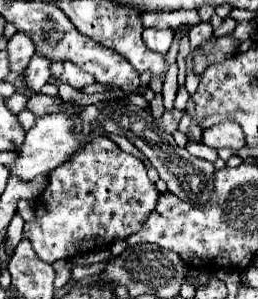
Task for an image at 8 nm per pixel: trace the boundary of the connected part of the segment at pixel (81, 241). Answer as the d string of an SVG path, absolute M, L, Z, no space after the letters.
M95 137L91 143L77 153L77 157L71 157L65 161L65 165L57 167L53 173L49 173L49 185L45 187L45 193L33 201L35 207L35 219L27 221L23 227L23 237L31 241L33 251L37 257L41 257L45 263L55 263L59 259L73 259L73 249L77 251L93 251L101 249L107 243L115 239L127 239L131 233L137 233L149 213L157 205L159 191L147 177L145 165L121 151L111 139L107 137Z

